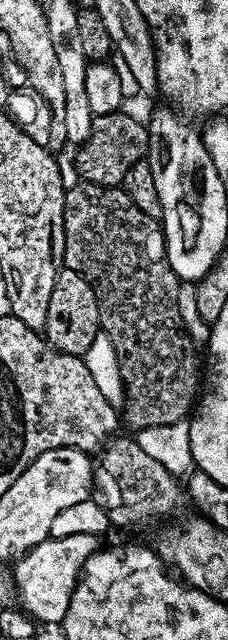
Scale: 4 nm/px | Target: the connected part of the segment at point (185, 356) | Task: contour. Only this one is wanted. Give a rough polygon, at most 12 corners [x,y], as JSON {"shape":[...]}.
{"shape":[[116,186],[65,192],[134,431],[203,382],[158,219]]}

